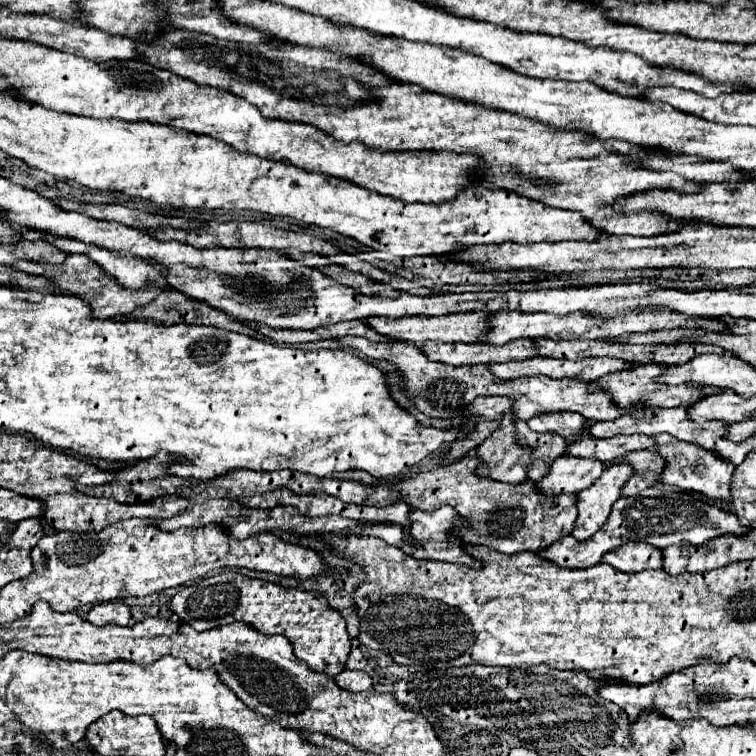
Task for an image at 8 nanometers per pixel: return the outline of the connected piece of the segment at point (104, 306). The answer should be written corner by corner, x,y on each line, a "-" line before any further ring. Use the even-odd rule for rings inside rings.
67,255
67,259
61,265
35,265
31,261
15,261
11,267
17,269
17,271
25,271
29,275
47,277
49,281
53,281
53,285
57,287
59,293
83,297
83,301
91,307
91,317
93,319
111,319
115,315
127,315
133,309
153,301
159,295
159,293
147,293
147,289
133,291
133,289
121,287
113,277
107,277
105,273
101,273
99,265
95,265
85,255

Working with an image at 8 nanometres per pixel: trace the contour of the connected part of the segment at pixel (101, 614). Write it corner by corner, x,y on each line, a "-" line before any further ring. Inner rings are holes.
113,601
113,603
99,603
95,605
89,613
87,613
87,621
93,623
93,625
121,625
125,627
131,619
131,613
129,613
129,607
123,605
121,601

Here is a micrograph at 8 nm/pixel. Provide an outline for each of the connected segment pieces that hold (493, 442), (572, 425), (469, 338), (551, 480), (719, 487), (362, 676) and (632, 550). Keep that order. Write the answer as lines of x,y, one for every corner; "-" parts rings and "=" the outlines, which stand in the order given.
503,413
497,437
495,431
477,447
479,467
475,475
503,481
503,483
523,483
527,479
527,469
531,465
531,453
515,445
515,417
511,413
=
547,413
527,421
529,429
537,433
557,433
565,439
577,437
585,429
585,419
579,413
=
473,311
473,313
451,313
443,317
403,317
403,319
389,319
389,317
369,317
365,323
389,337
389,339
399,339
399,341
411,341
417,347
423,345
423,341
449,341
449,343
475,343
475,333
479,333
479,321
483,321
487,313
483,311
=
557,457
549,473
535,483
535,487
547,495
561,495
561,493
573,493
577,495
579,491
587,489
601,473
603,473
603,463
597,459
577,459
577,457
=
657,435
653,437
655,441
655,451
657,455
661,455
665,459
665,469
659,477
659,483
665,485
673,485
679,491
685,493
703,493
709,499
721,499
731,503
731,473
735,469
735,465
727,459
723,459
719,453
711,453
707,449
699,449
697,445
687,445
685,441
679,441
675,437
667,437
667,435
=
345,669
341,671
337,677
335,677
337,685
345,691
351,691
351,693
359,693
359,691
369,691
371,689
371,677
365,673
365,671
351,671
351,669
=
629,541
627,545
621,545
619,549
605,553
601,561
625,573
661,569
661,549
655,549
653,545
641,541

